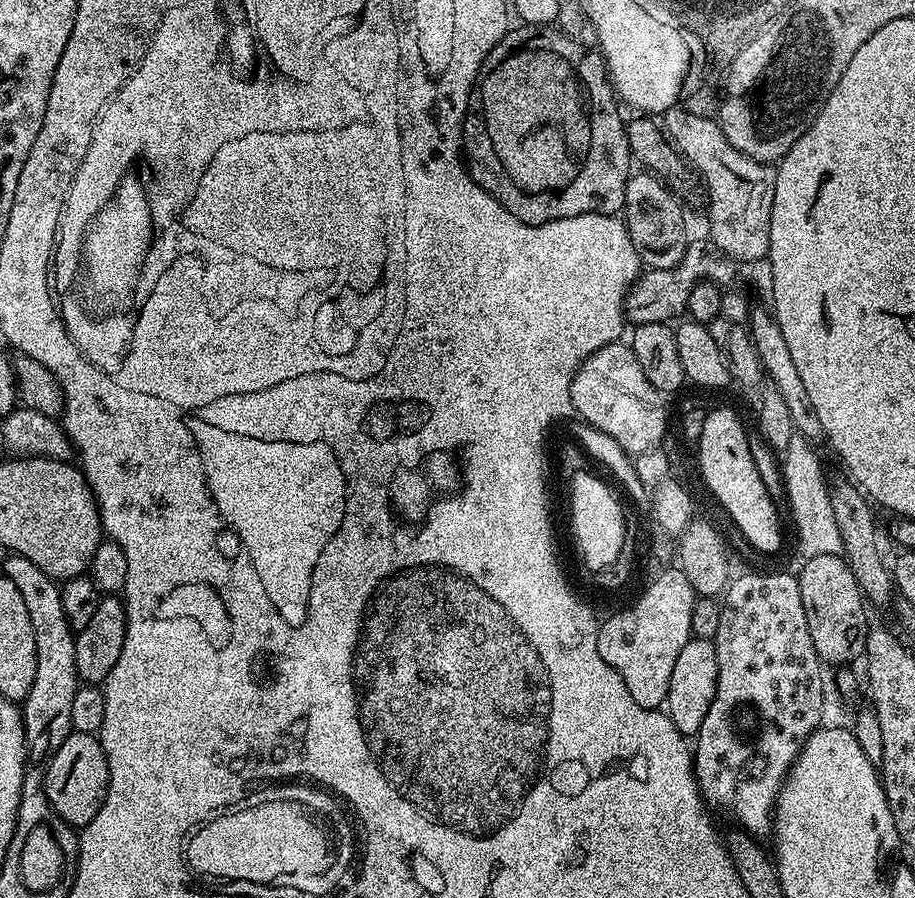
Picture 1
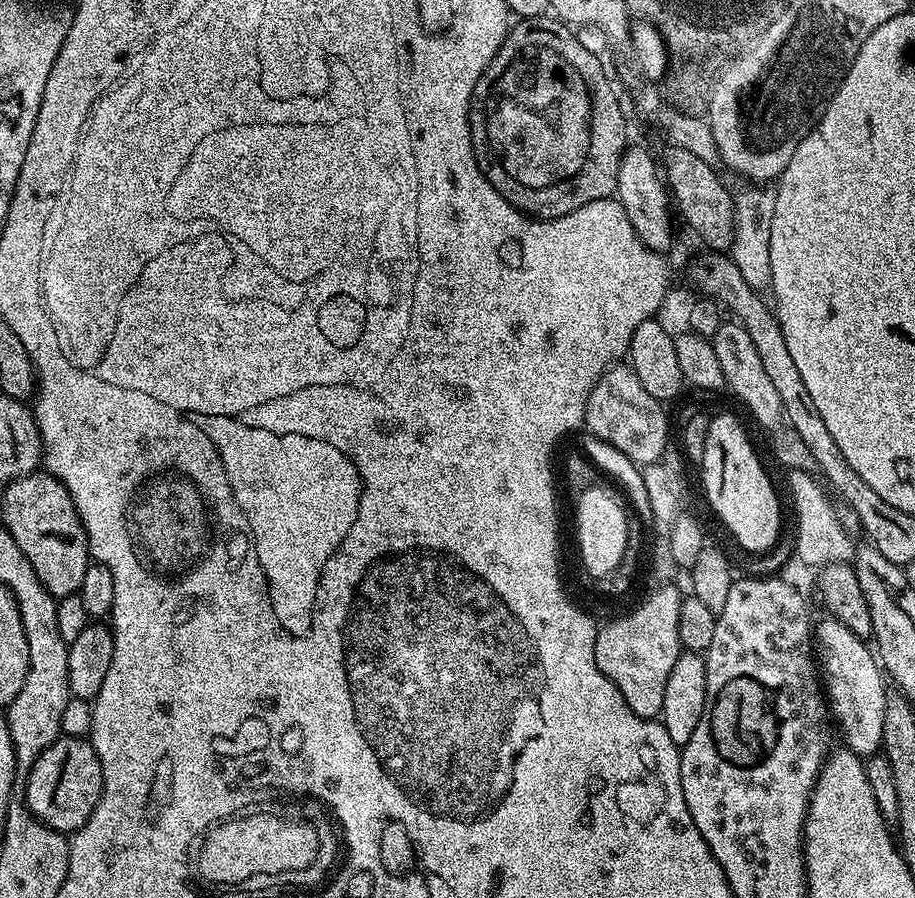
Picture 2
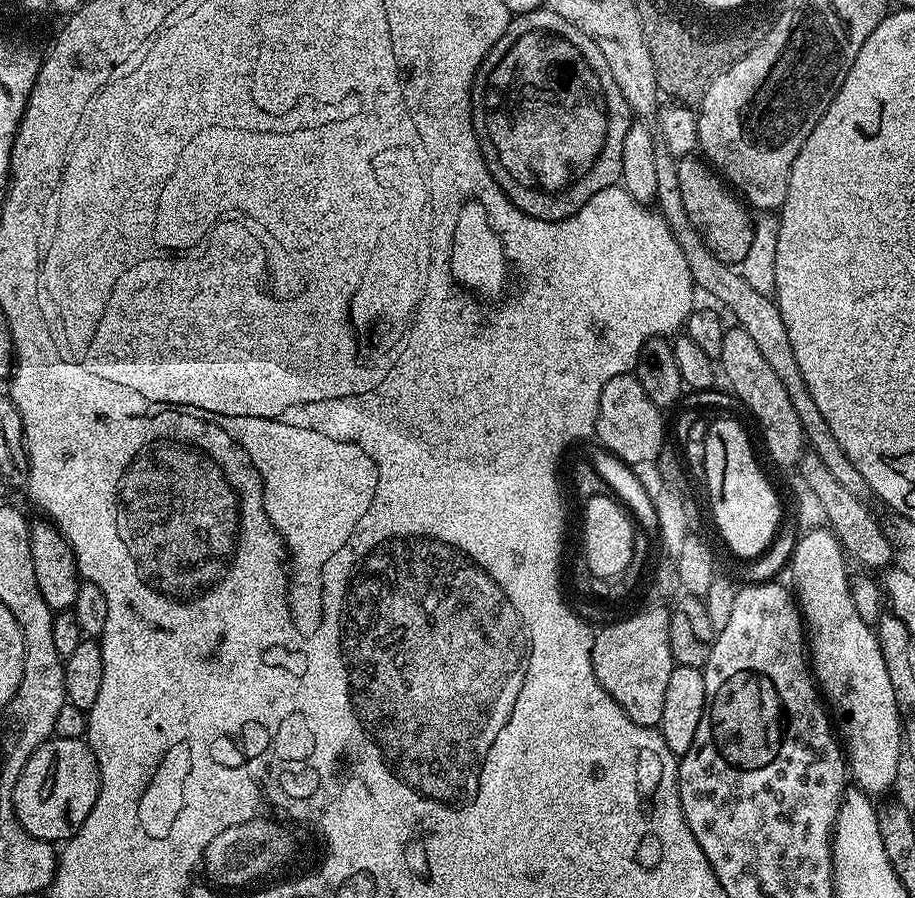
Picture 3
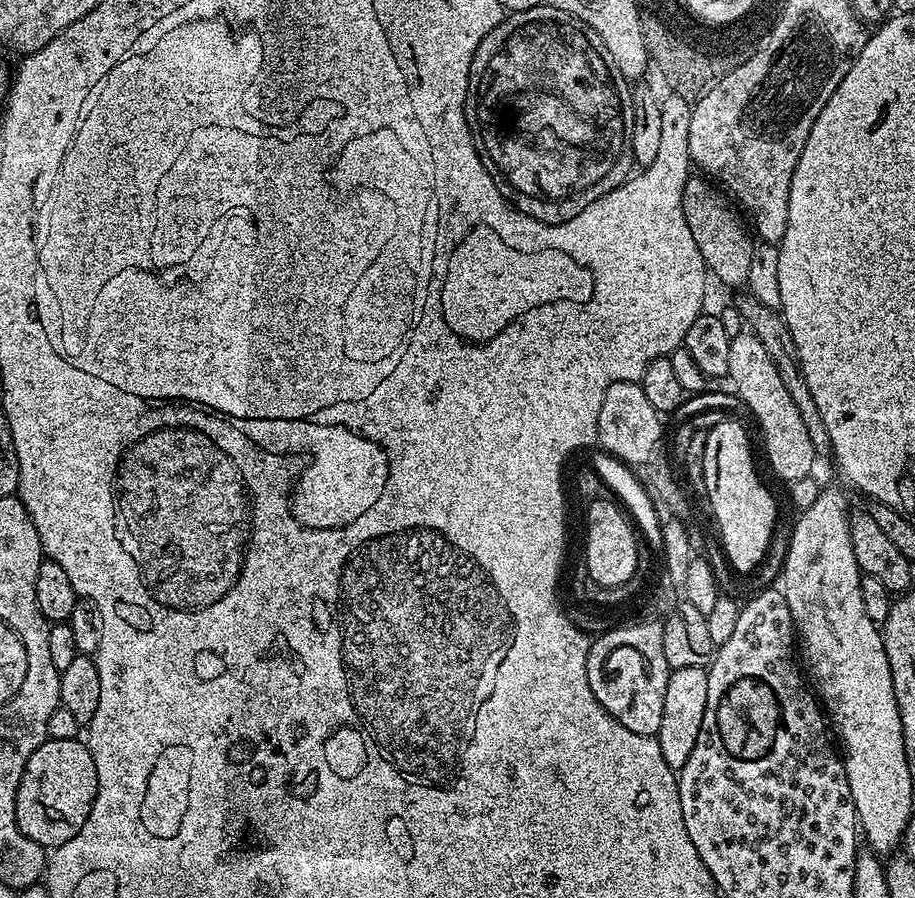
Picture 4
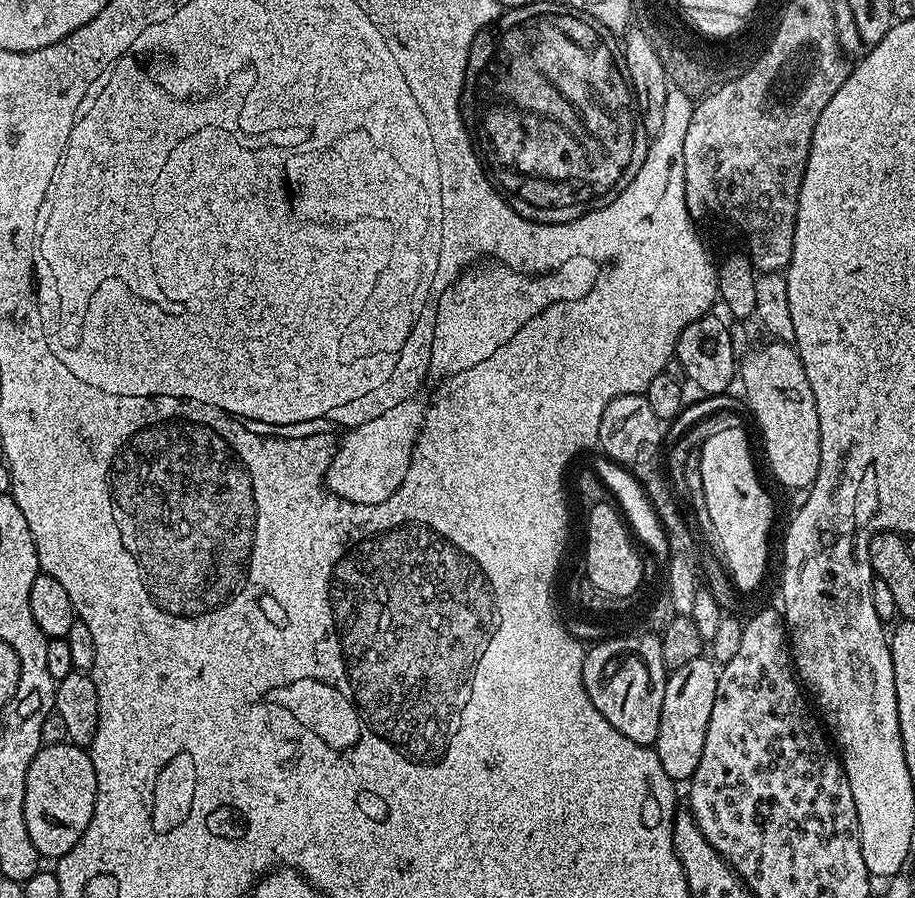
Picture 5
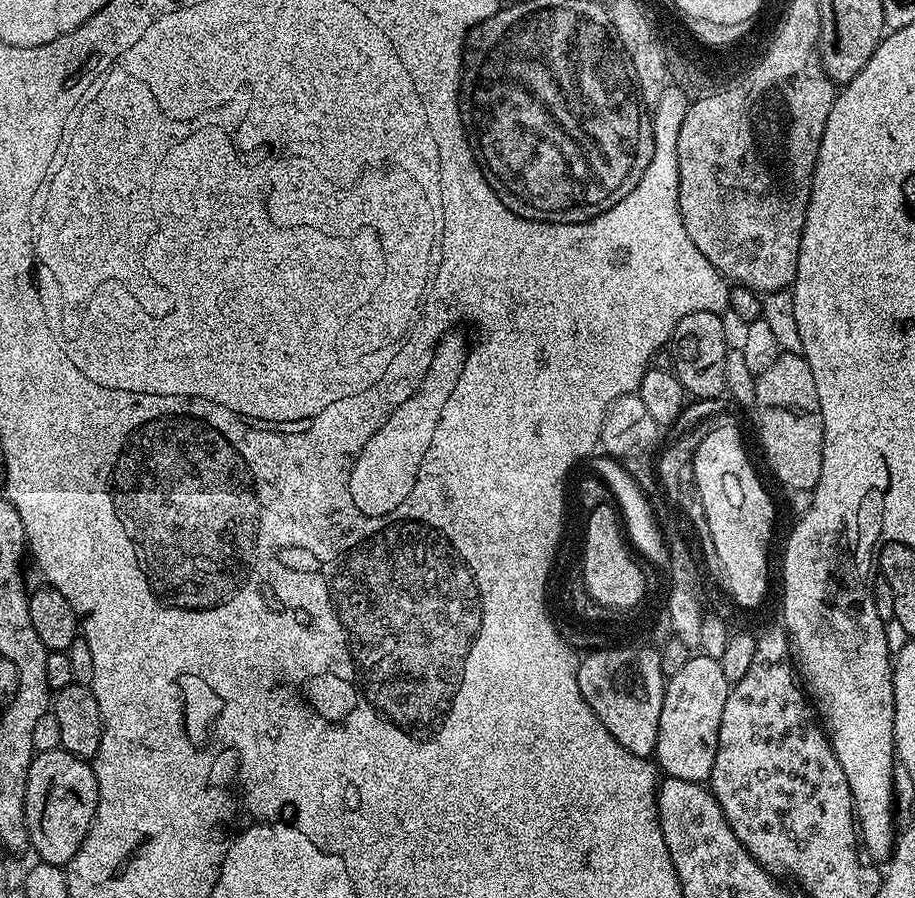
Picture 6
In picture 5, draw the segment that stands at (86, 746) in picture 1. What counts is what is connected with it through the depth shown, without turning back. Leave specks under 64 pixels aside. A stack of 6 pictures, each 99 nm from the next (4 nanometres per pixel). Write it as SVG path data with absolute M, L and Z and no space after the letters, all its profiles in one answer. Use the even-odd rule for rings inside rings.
M71 742L63 744L45 744L40 753L30 762L30 770L26 774L26 830L30 830L30 842L40 851L41 857L59 858L73 848L82 838L90 818L94 814L96 801L96 775L92 765L92 757L85 749Z

